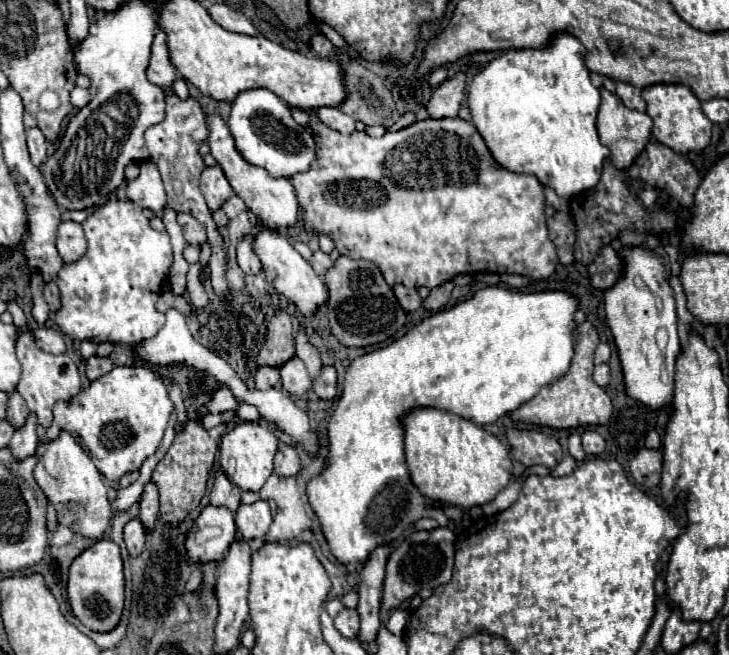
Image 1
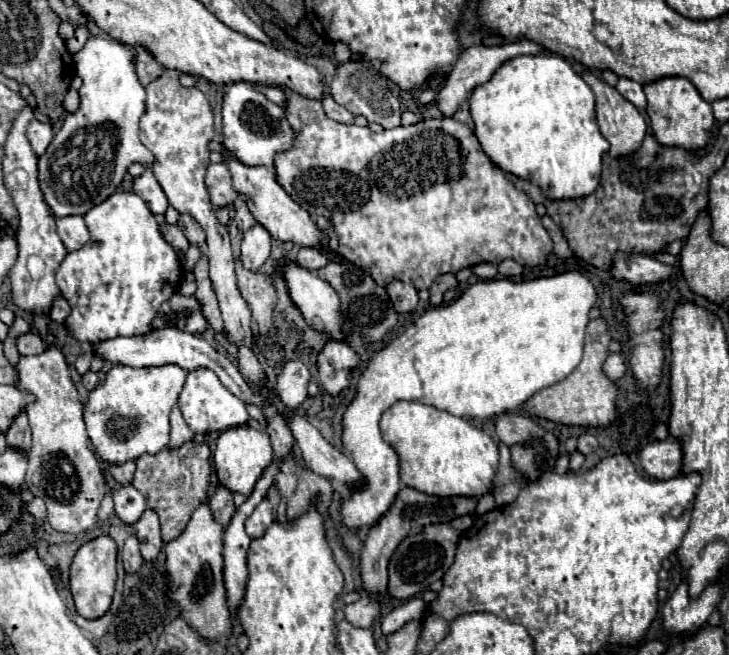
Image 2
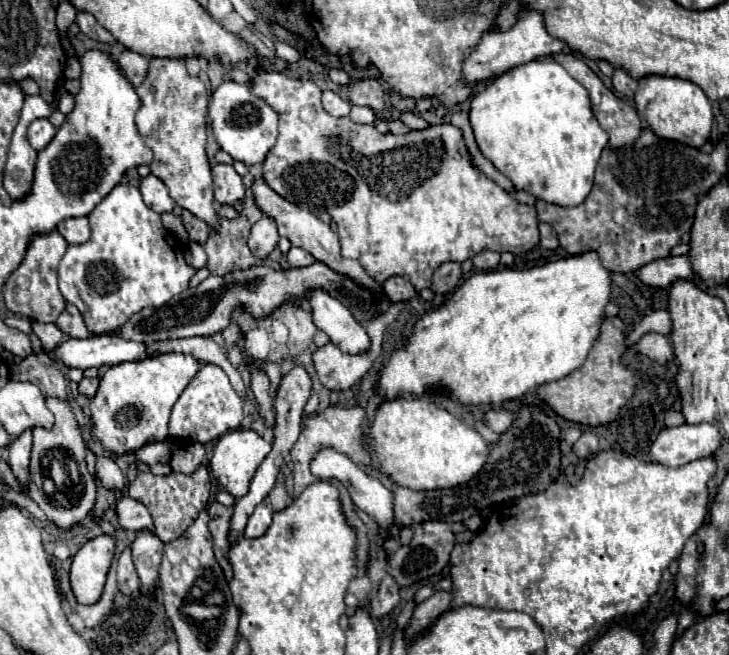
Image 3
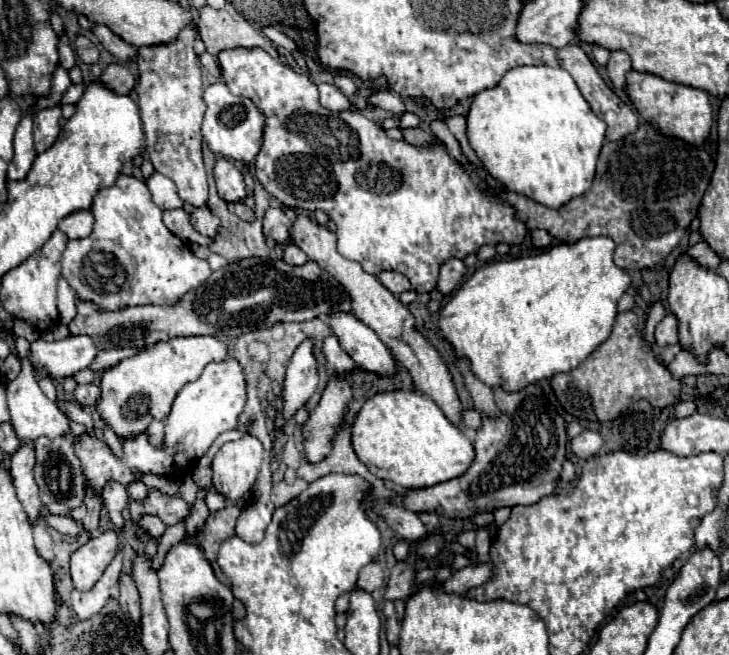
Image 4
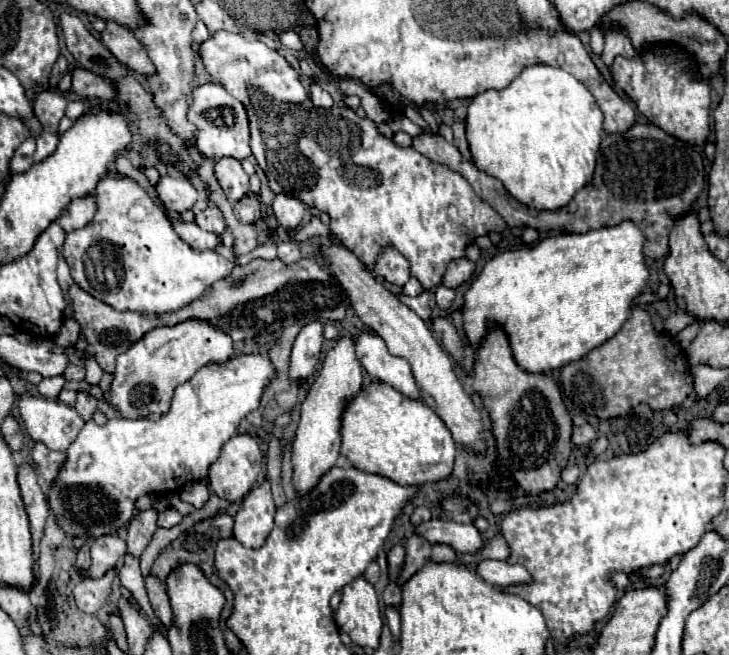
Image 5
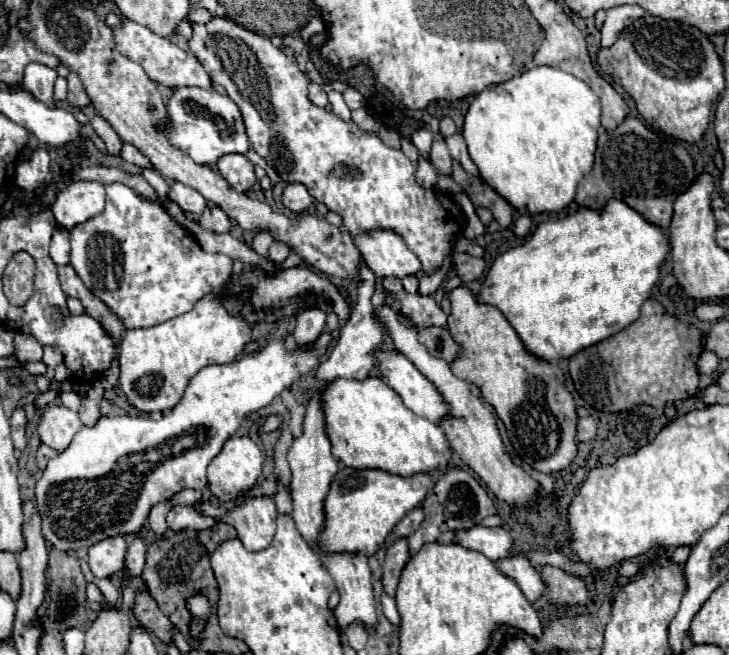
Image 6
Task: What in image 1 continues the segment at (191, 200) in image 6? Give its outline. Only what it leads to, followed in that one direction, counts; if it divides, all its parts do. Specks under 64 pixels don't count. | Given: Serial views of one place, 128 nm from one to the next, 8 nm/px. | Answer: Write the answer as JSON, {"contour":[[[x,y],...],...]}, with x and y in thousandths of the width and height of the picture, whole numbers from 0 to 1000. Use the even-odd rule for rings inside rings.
{"contour":[[[195,247],[192,250],[195,263],[187,275],[176,278],[176,302],[187,311],[192,311],[195,318],[203,318],[209,324],[225,321],[228,315],[228,290],[219,272],[219,263],[214,256],[211,247]]]}

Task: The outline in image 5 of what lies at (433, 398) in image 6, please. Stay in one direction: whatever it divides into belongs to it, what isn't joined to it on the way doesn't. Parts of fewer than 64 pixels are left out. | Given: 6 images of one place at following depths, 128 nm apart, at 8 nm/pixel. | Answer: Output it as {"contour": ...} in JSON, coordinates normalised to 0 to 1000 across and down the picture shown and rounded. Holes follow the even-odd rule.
{"contour":[[[505,507],[494,510],[488,516],[488,544],[508,574],[519,577],[521,583],[535,586],[549,602],[565,611],[576,608],[576,595],[568,580],[560,550],[549,544],[538,544],[521,513],[505,510]]]}

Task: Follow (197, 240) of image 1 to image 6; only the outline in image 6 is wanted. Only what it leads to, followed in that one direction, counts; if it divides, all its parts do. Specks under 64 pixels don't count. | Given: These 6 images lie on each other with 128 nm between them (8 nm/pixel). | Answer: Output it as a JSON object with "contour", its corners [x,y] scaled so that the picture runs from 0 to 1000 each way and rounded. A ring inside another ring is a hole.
{"contour":[[[294,315],[294,318],[283,318],[280,321],[280,327],[274,330],[274,345],[283,348],[283,351],[291,351],[291,354],[302,357],[302,354],[316,354],[318,339],[316,339],[313,327],[305,318]]]}

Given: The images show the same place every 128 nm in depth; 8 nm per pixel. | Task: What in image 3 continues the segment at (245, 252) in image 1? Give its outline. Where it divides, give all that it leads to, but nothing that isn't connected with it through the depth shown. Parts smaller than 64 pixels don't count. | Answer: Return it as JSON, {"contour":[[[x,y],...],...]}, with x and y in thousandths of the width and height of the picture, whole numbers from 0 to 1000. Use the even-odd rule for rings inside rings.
{"contour":[[[362,330],[359,336],[354,336],[346,345],[346,357],[343,357],[340,376],[351,391],[365,394],[379,379],[381,366],[384,366],[384,357],[381,357],[379,339],[370,330]]]}

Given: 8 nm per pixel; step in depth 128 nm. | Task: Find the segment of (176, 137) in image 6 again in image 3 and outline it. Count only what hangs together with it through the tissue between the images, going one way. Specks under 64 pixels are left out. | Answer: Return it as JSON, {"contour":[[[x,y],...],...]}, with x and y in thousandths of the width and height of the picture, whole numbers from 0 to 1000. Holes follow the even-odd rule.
{"contour":[[[318,122],[305,125],[291,140],[285,159],[285,183],[299,223],[337,253],[359,250],[381,208],[381,174],[359,150],[348,147],[337,128]]]}

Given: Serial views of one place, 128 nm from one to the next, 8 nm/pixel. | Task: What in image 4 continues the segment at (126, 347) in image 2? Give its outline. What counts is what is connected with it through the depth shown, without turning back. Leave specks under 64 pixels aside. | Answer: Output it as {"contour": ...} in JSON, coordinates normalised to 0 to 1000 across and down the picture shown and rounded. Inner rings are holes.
{"contour":[[[60,513],[41,525],[41,553],[69,577],[91,577],[123,559],[134,531],[121,513],[93,513],[66,522]]]}

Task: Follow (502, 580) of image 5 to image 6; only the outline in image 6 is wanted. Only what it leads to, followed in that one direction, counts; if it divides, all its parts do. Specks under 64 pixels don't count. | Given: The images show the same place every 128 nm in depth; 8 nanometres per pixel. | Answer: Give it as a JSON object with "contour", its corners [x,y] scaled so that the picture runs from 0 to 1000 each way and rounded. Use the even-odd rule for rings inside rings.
{"contour":[[[702,849],[702,852],[683,855],[683,867],[694,879],[700,879],[700,882],[705,882],[711,889],[711,895],[716,898],[719,910],[727,919],[735,919],[746,907],[746,889],[741,882],[741,873],[724,858],[724,852]]]}

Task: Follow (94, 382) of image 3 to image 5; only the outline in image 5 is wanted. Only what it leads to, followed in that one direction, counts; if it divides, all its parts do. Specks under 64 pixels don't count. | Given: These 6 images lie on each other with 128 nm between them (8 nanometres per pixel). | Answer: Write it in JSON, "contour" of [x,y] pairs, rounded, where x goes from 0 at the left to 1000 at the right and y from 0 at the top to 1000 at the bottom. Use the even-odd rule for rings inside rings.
{"contour":[[[107,598],[104,629],[107,629],[115,641],[123,641],[123,638],[126,638],[132,620],[134,620],[134,611],[132,611],[126,602],[121,602],[121,598]]]}

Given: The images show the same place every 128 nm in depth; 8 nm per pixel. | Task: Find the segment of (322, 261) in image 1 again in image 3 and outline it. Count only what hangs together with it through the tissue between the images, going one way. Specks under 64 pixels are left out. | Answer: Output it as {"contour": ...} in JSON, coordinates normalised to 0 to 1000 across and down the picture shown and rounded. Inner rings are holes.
{"contour":[[[401,376],[401,379],[398,379],[398,385],[392,388],[392,394],[395,394],[395,403],[398,403],[398,406],[406,406],[406,409],[425,406],[425,403],[431,403],[431,400],[433,400],[428,388],[422,388],[420,382],[406,379],[406,376]]]}

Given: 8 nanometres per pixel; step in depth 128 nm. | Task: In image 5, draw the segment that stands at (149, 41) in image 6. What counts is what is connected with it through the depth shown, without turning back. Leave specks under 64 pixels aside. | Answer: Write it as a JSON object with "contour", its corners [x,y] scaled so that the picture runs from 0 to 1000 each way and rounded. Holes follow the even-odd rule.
{"contour":[[[148,34],[145,46],[140,49],[143,70],[176,104],[195,116],[214,113],[214,101],[206,95],[198,67],[192,67],[184,55],[184,49],[176,40],[167,40],[162,34]]]}

